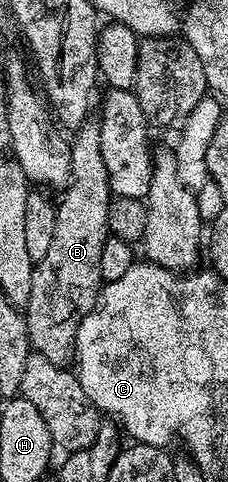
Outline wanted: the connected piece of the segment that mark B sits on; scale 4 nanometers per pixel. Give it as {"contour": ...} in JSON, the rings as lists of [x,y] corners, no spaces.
{"contour":[[[97,135],[75,139],[70,160],[74,163],[74,171],[64,192],[66,197],[56,208],[52,246],[43,260],[37,261],[30,301],[24,308],[33,351],[63,366],[69,365],[75,355],[74,340],[80,322],[99,303],[104,288],[100,260],[107,240],[111,239],[108,214],[112,193]]]}

